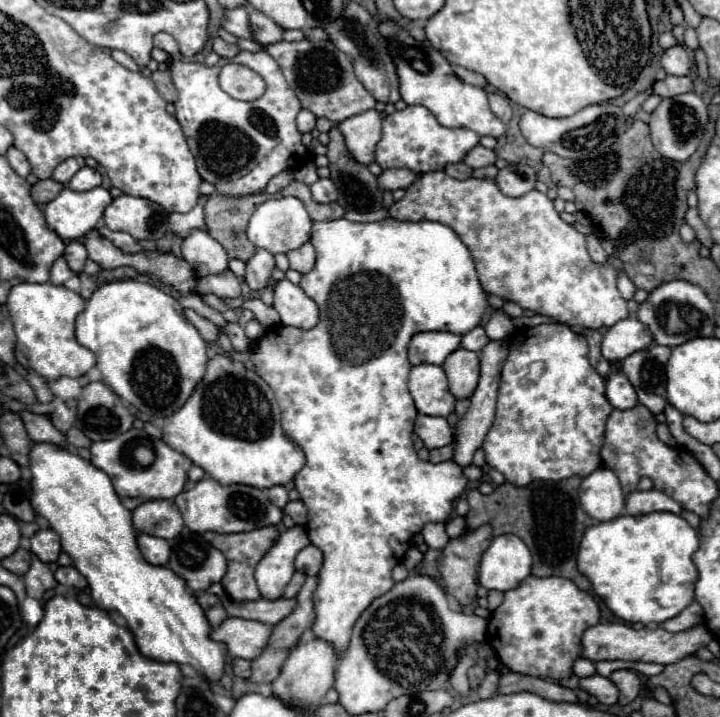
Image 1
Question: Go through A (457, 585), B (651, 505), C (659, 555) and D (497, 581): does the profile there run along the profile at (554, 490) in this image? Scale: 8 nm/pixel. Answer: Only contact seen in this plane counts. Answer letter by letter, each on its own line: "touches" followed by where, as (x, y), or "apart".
A: touches (481, 526)
B: apart
C: touches (576, 559)
D: touches (524, 544)

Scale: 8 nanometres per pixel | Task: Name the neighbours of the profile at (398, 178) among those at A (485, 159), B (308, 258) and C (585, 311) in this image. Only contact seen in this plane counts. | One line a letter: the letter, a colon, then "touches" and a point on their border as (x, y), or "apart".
A: apart
B: apart
C: touches (411, 182)

